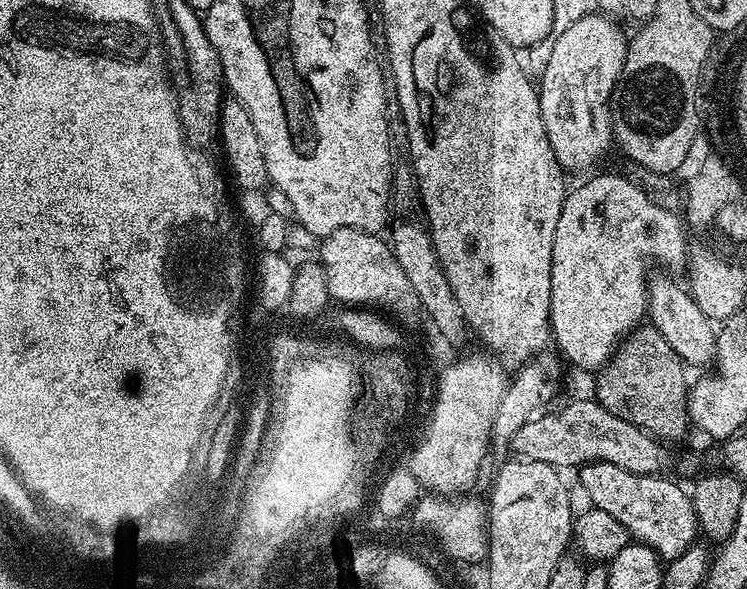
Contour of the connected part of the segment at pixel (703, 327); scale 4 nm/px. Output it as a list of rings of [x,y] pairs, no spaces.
[[[653,275],[648,282],[647,319],[651,327],[658,329],[662,338],[670,342],[674,354],[678,354],[685,365],[708,364],[716,360],[716,333],[713,321],[698,308],[687,287],[675,284],[668,276]]]

